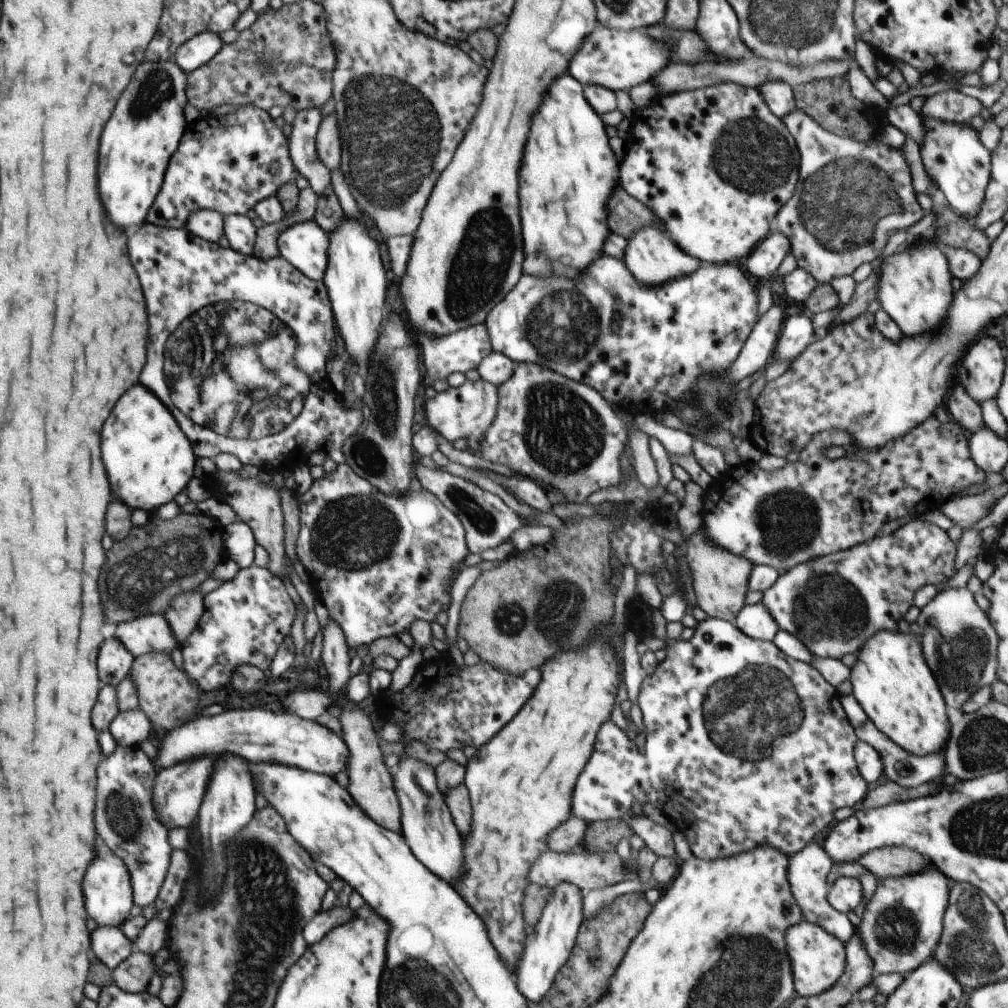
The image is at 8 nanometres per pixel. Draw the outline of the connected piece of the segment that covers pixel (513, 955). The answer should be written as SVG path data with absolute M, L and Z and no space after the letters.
M602 632L602 636L598 636L580 652L556 654L552 660L548 660L548 664L542 666L542 682L522 712L518 712L518 716L514 716L514 720L506 724L498 736L494 736L494 740L478 748L476 756L468 760L465 766L464 784L470 790L469 796L472 796L472 822L470 834L464 842L462 876L458 876L453 887L484 920L488 938L512 976L517 972L526 944L522 906L525 890L530 886L528 872L532 862L548 850L548 834L572 817L572 790L576 778L592 754L598 728L610 719L621 678L620 666L616 663L612 648L608 646L606 632Z

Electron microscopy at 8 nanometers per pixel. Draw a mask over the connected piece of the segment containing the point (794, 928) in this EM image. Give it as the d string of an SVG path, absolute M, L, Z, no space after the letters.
M806 920L790 926L785 935L786 950L791 962L795 992L811 997L826 992L837 983L846 966L845 944L821 926Z

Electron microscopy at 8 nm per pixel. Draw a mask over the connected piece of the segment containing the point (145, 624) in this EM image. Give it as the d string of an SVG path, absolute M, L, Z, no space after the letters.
M146 615L120 623L116 636L137 658L151 652L170 655L174 648L180 647L169 621L164 615Z

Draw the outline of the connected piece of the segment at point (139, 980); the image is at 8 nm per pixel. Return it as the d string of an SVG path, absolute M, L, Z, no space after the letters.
M134 950L126 960L123 960L113 970L114 984L129 993L146 991L148 982L150 982L152 974L154 974L156 959L157 957L151 957Z

